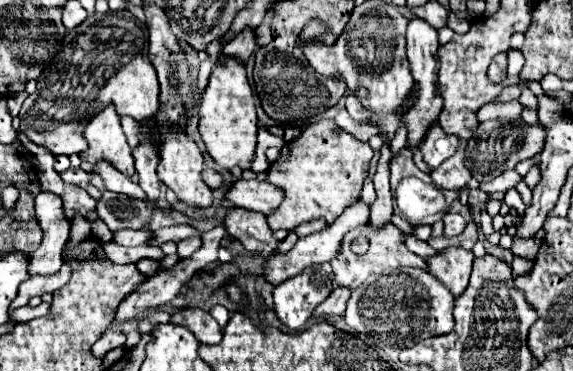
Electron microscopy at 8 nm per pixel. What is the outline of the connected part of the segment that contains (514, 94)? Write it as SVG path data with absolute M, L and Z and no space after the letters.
M520 82L516 86L508 86L500 92L500 96L494 100L494 102L510 102L510 100L518 100L518 94L520 94L520 86L522 84L528 84L528 82Z

